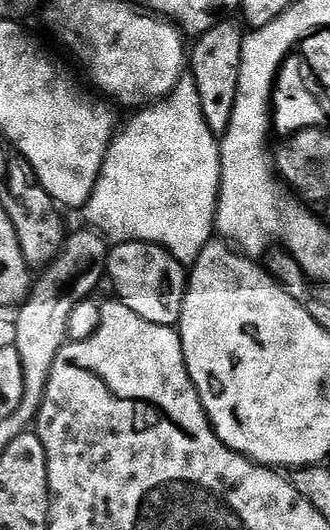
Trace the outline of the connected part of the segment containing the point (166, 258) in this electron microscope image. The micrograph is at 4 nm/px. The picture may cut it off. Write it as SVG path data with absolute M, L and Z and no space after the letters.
M150 242L115 243L107 253L104 268L117 292L117 299L127 304L132 312L165 326L175 327L181 321L188 274L182 263L162 246Z

